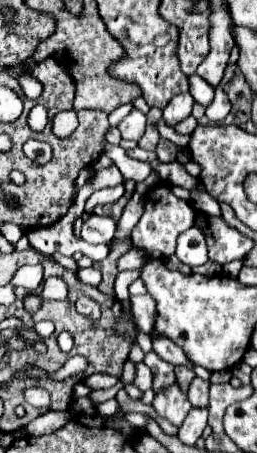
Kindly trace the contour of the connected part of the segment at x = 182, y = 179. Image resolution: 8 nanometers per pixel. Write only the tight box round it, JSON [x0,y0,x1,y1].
[127,147,198,189]

